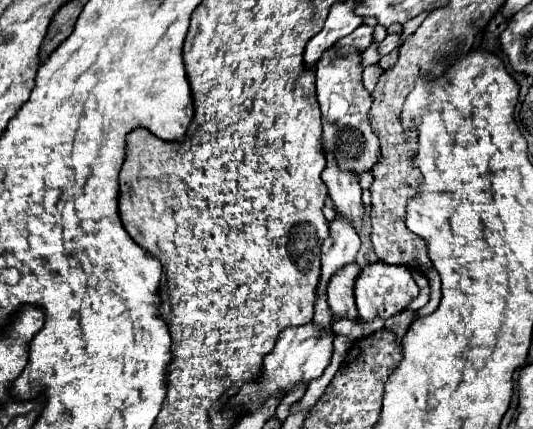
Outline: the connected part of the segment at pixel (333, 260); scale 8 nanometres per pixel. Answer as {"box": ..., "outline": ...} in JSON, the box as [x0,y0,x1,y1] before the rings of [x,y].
{"box":[316,217,360,297],"outline":[[[336,217],[330,223],[330,237],[322,243],[322,275],[318,281],[316,297],[320,297],[326,291],[326,285],[330,277],[344,265],[354,263],[356,253],[360,249],[360,239],[350,223],[344,223],[344,219]]]}

